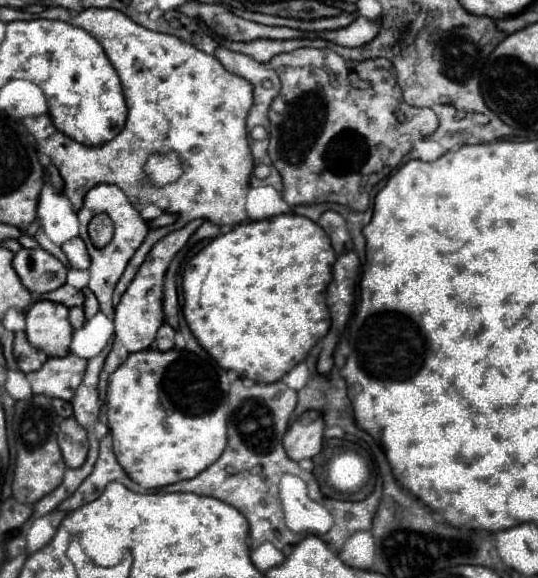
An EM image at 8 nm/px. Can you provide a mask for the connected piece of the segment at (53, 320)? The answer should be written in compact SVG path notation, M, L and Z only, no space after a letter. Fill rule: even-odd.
M39 301L27 313L27 339L47 357L65 357L69 353L73 327L69 323L69 309L61 303Z

